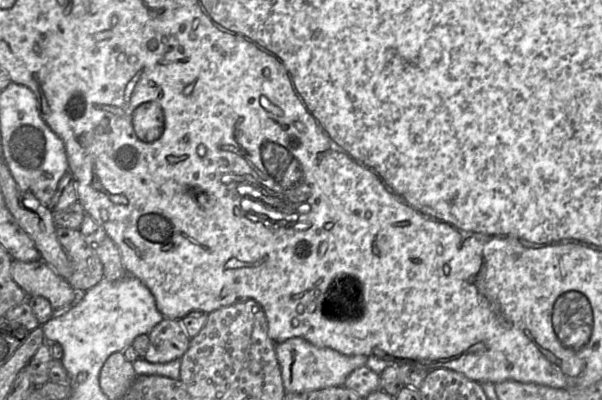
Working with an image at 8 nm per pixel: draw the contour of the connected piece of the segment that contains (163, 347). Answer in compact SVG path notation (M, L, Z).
M164 318L148 335L149 347L144 358L151 363L181 359L191 340L180 320L169 318Z

